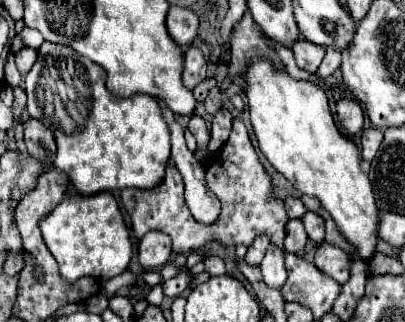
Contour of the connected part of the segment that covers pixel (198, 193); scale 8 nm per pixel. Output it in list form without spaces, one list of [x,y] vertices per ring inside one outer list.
[[[159,102],[159,106],[161,106],[161,112],[163,112],[163,116],[169,124],[169,130],[171,130],[171,160],[175,162],[177,170],[183,176],[185,202],[197,222],[207,222],[207,224],[217,222],[221,204],[205,182],[205,166],[187,148],[183,128],[177,124],[171,110],[167,110],[167,106],[163,102]]]

